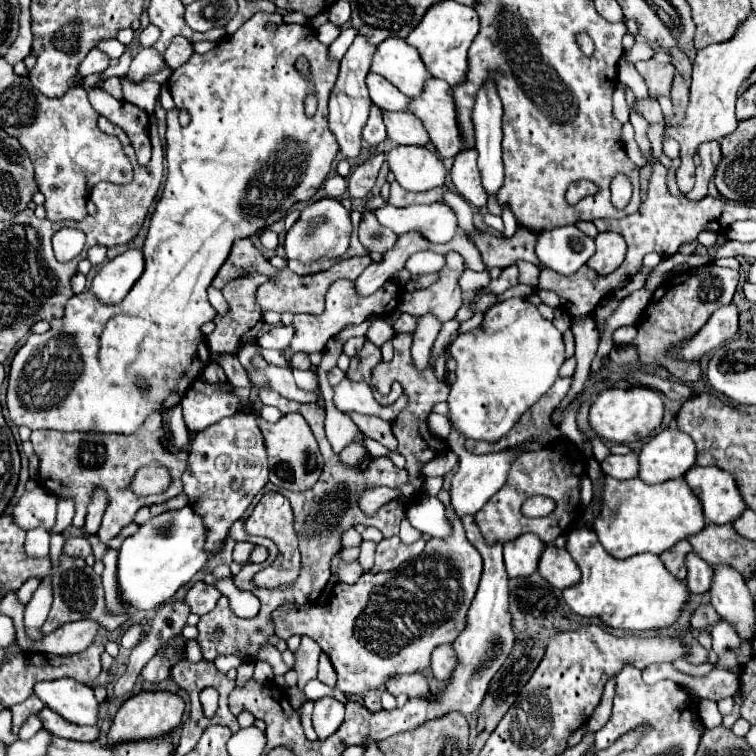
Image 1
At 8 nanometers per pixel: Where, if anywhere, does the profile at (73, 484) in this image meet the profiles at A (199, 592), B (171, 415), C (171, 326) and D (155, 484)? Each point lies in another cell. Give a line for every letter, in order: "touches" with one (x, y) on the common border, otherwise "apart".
A: apart
B: touches (180, 448)
C: touches (96, 430)
D: touches (155, 493)

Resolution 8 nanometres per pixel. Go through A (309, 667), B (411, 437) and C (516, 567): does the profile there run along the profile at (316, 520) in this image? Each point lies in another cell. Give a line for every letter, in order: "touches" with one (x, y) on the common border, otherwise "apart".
A: apart
B: touches (408, 474)
C: apart

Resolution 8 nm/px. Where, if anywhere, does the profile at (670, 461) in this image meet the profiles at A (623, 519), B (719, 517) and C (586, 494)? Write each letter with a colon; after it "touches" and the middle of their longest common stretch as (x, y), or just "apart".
A: touches (658, 482)
B: touches (687, 470)
C: apart

